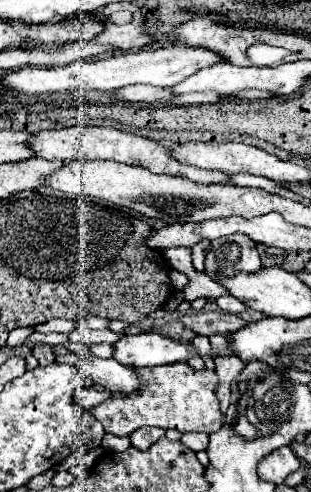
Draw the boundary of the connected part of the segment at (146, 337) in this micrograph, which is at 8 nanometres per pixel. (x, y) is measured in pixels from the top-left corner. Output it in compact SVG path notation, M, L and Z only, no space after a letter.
M142 332L134 336L120 336L120 340L114 344L112 358L116 358L120 364L126 364L128 368L140 368L186 360L188 352L190 348L176 340L154 332Z

